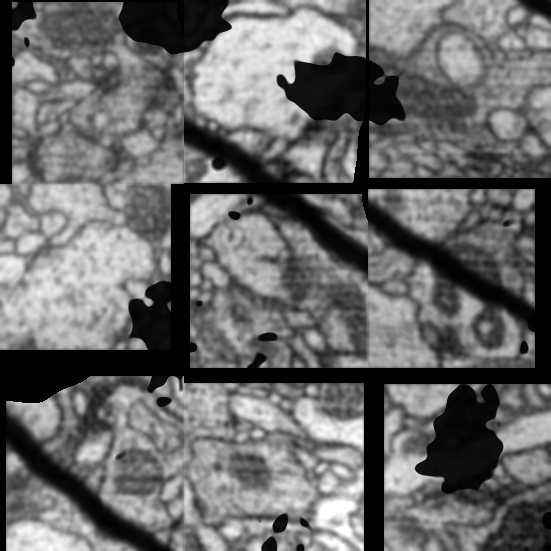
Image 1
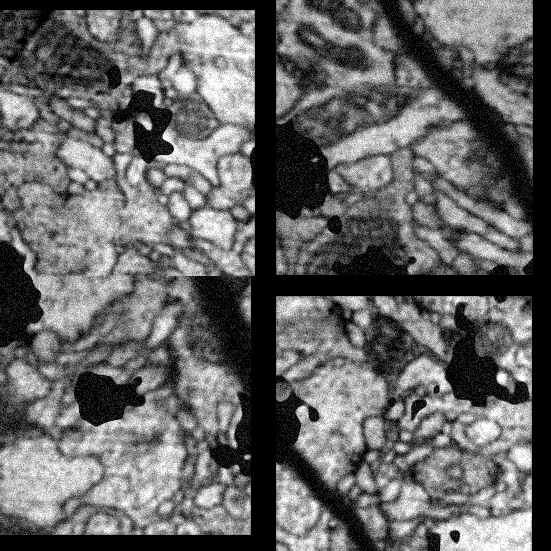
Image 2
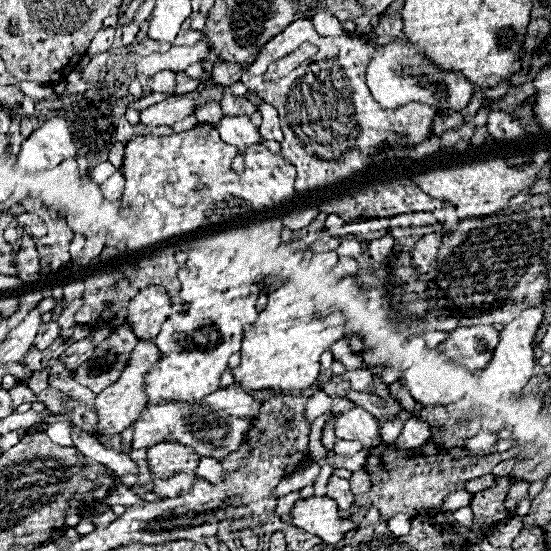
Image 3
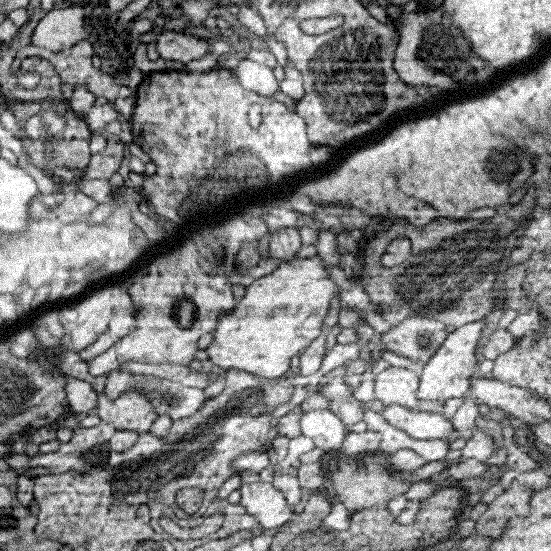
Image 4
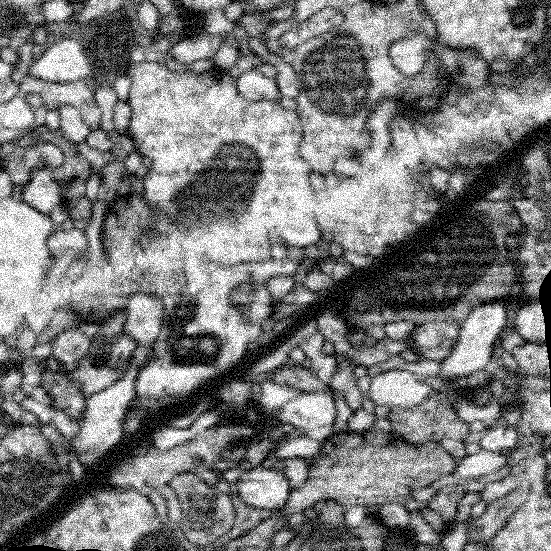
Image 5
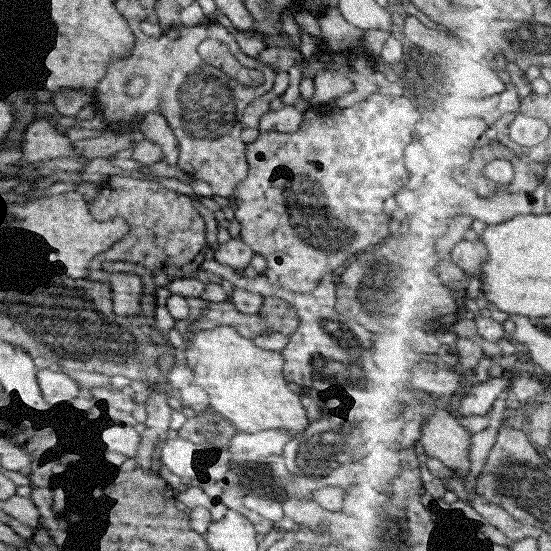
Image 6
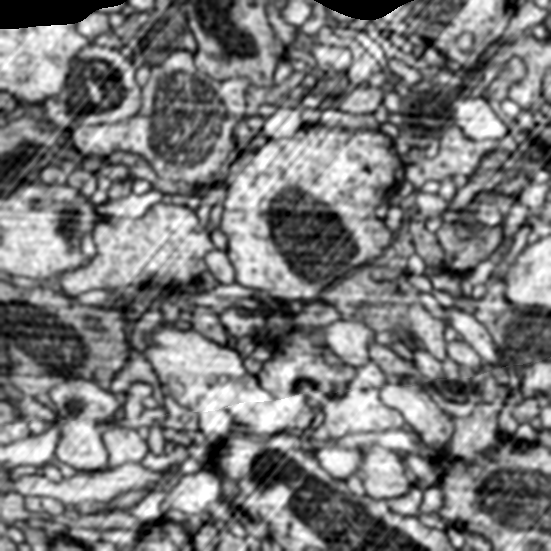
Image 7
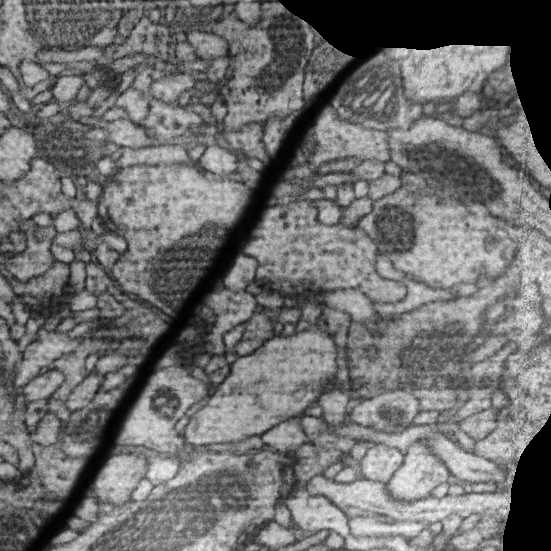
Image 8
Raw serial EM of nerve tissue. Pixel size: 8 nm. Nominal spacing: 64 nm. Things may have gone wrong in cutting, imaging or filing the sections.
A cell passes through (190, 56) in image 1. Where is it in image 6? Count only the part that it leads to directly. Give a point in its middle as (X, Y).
(469, 255)

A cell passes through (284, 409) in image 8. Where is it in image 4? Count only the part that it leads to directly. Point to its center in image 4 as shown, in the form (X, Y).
(280, 317)

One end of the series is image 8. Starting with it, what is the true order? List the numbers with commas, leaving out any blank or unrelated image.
8, 7, 4, 3, 5, 6, 2, 1

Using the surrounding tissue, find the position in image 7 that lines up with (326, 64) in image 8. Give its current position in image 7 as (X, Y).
(172, 32)

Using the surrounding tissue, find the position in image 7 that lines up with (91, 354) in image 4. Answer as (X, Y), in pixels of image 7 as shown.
(428, 457)

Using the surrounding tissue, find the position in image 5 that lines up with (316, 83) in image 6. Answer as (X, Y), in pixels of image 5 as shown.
(224, 49)

